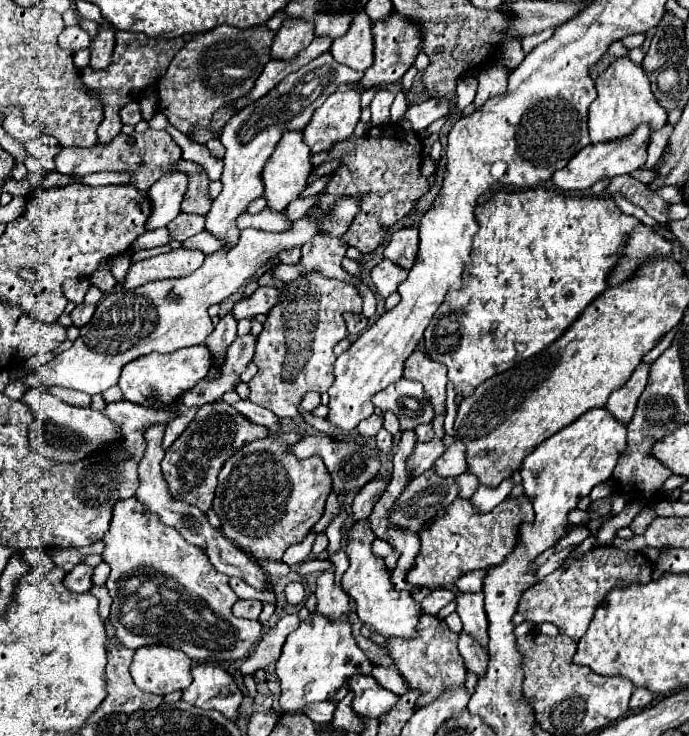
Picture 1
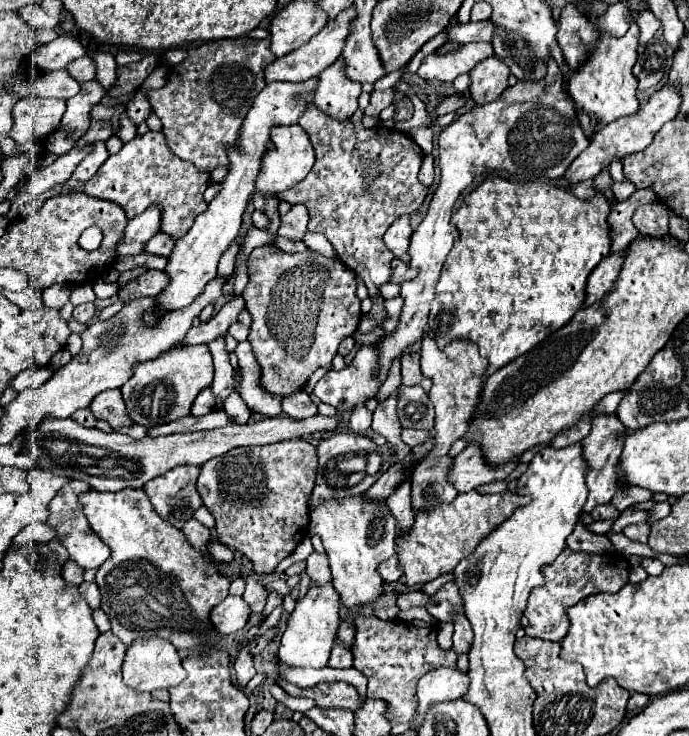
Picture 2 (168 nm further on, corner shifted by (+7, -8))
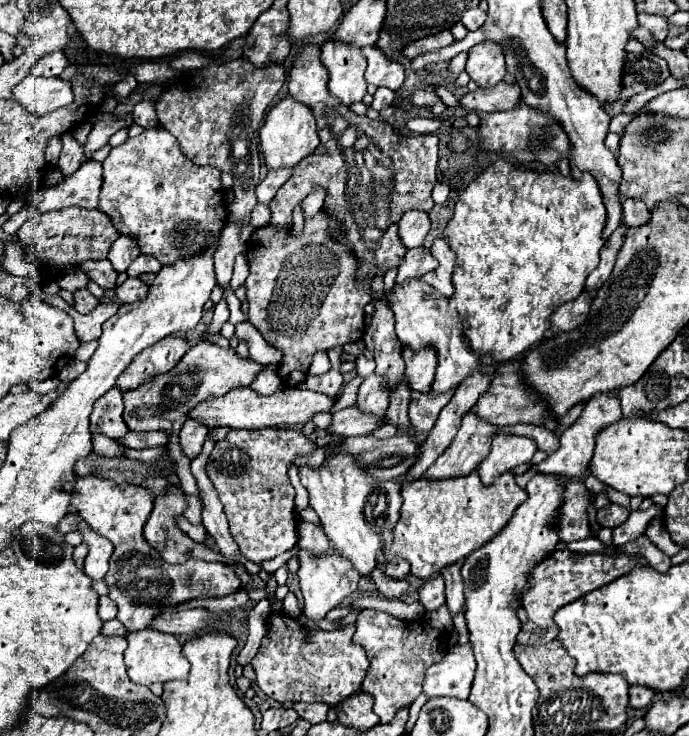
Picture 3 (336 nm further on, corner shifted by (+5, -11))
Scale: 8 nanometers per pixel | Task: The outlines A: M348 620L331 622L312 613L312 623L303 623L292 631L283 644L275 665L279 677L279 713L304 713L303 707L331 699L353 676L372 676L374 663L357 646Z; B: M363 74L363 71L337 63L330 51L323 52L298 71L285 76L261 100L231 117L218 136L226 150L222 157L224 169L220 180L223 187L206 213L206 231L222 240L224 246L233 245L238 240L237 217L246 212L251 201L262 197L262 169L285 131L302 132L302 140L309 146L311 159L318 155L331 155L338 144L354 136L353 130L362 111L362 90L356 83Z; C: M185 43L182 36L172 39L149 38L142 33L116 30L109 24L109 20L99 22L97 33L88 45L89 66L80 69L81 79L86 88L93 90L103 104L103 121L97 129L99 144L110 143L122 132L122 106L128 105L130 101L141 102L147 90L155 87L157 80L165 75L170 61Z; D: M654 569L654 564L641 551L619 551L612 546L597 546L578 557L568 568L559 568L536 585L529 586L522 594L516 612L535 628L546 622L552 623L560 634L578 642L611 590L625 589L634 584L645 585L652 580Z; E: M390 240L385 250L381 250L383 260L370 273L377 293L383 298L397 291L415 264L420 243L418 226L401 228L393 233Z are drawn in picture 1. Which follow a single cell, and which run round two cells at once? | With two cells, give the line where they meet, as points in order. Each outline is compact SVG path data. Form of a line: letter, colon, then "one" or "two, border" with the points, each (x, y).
A: one
B: two, border (355, 84), (341, 84), (312, 112), (308, 123), (302, 131)
C: two, border (116, 30), (109, 63), (100, 69), (89, 66)
D: one
E: two, border (384, 258), (399, 264), (407, 272)

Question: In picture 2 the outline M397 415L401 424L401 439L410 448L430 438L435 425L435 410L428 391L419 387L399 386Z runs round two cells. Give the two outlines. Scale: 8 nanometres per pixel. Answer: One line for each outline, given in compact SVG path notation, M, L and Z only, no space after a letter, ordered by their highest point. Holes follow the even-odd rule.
M419 385L399 386L397 415L402 428L430 433L435 425L435 410L428 391Z
M402 428L401 429L401 439L403 444L408 445L410 448L422 444L427 438L430 438L432 434L429 432L421 432L419 430L414 430L412 428Z

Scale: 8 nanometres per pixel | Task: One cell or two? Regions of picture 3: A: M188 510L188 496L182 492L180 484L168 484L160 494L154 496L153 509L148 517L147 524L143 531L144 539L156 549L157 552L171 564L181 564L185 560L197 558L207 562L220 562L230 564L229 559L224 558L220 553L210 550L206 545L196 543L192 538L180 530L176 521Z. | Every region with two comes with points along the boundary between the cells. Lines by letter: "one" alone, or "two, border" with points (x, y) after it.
A: one

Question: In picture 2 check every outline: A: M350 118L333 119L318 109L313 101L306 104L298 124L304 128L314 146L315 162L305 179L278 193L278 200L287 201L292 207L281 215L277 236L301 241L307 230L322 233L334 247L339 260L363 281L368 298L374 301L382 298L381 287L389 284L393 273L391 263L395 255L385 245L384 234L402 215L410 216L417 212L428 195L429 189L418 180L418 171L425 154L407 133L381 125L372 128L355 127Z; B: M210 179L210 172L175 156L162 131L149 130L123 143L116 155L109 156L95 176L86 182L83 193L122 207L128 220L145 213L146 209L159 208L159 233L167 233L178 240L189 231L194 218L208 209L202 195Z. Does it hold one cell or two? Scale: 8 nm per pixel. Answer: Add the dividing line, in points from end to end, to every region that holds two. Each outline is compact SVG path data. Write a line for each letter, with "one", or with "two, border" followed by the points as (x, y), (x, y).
A: two, border (292, 205), (301, 203), (307, 209), (307, 229)
B: one

